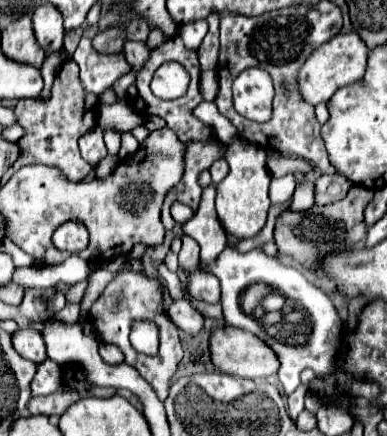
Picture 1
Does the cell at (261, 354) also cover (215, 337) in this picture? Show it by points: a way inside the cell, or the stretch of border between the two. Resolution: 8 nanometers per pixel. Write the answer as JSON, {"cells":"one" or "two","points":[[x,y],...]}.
{"cells":"one","points":[[238,343]]}

